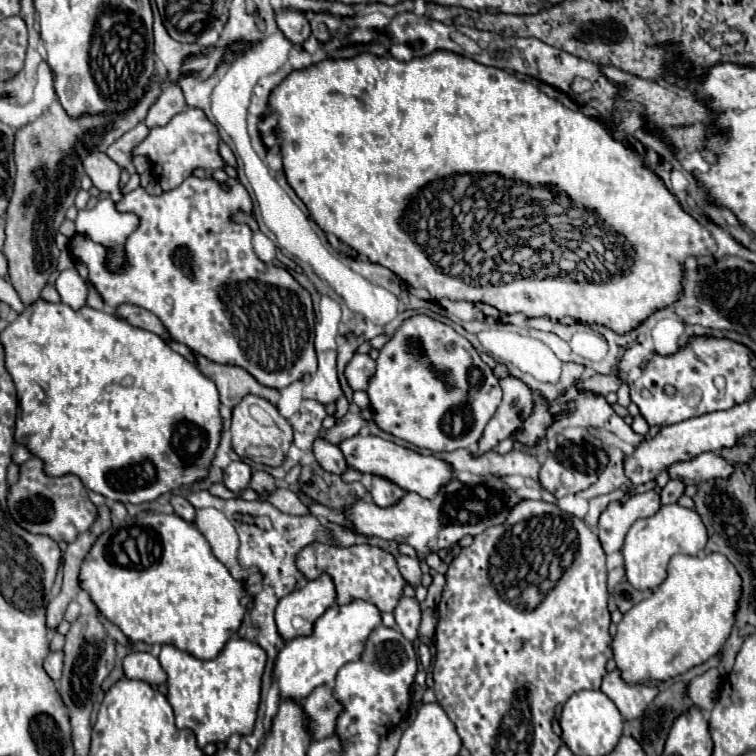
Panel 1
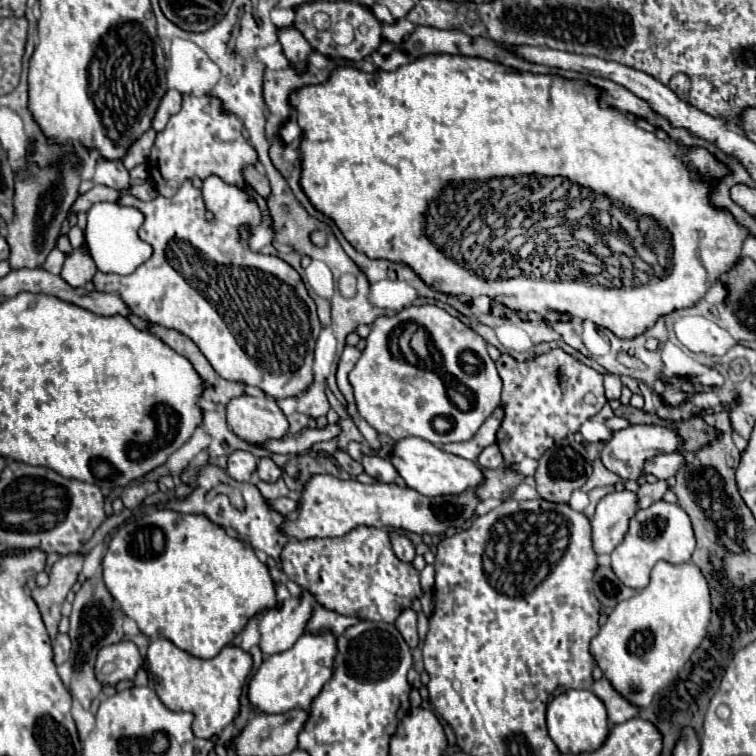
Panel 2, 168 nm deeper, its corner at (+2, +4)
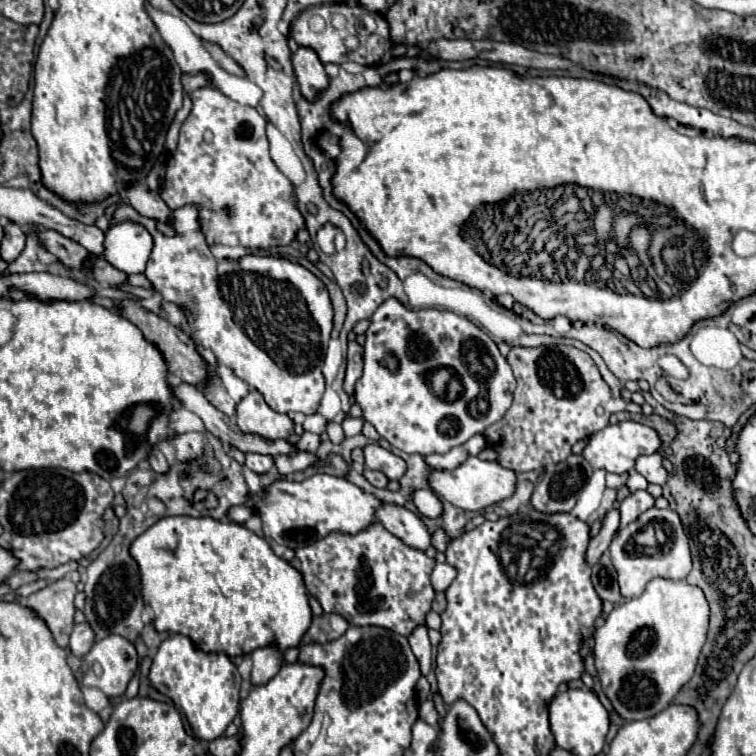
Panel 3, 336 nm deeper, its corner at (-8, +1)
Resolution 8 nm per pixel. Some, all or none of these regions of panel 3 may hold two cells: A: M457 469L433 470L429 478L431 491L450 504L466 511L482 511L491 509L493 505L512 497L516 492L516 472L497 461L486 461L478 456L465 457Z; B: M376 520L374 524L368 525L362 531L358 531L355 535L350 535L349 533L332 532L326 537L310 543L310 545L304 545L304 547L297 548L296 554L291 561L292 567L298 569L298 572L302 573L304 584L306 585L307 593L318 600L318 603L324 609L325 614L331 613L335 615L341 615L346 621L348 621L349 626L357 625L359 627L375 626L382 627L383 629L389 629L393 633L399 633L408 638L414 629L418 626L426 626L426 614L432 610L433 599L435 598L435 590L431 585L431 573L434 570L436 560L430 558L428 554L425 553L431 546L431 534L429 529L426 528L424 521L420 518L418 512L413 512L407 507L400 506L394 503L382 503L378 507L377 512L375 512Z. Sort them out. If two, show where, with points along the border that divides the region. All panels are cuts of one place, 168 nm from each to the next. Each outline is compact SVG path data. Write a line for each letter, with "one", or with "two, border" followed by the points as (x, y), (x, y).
A: one
B: two, border (377, 522), (383, 524), (409, 546), (420, 548), (424, 551)

